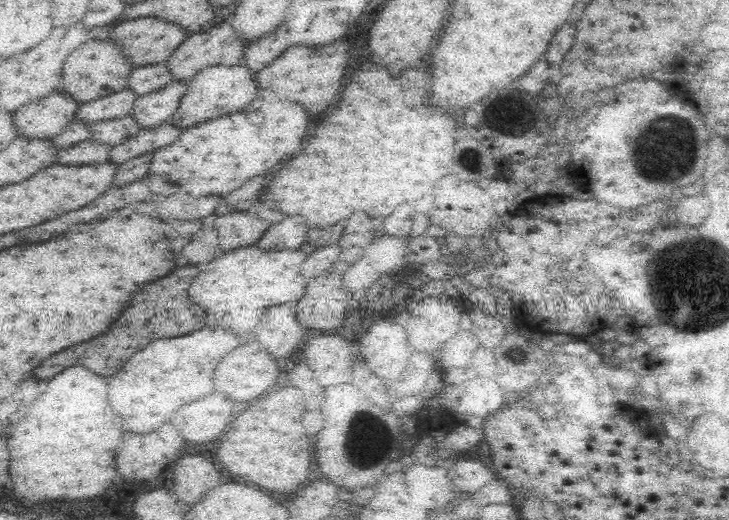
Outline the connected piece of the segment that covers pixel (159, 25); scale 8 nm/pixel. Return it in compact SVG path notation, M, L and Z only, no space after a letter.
M145 16L144 18L129 18L122 26L114 30L114 42L120 45L132 67L150 63L166 63L174 50L188 37L186 27L162 17Z

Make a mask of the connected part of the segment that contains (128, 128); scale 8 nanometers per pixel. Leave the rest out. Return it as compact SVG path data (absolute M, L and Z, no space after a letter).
M132 113L115 119L101 120L90 126L91 139L104 142L110 145L110 148L136 136L140 129L140 123Z

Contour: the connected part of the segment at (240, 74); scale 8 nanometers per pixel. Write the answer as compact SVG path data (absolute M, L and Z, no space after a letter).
M217 64L203 68L199 74L194 76L194 80L188 82L188 90L170 121L183 130L190 125L236 112L242 106L242 100L246 106L246 104L250 104L250 100L254 100L258 96L258 86L256 86L254 76L254 72L248 66Z

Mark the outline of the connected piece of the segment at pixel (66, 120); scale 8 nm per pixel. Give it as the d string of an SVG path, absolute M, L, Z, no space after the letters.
M54 92L38 102L18 108L14 114L16 132L27 138L56 138L76 119L80 105L68 92Z

